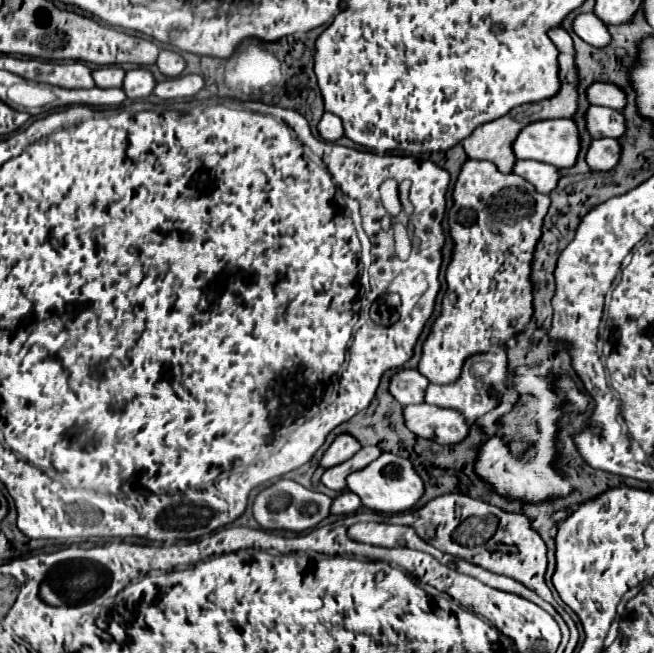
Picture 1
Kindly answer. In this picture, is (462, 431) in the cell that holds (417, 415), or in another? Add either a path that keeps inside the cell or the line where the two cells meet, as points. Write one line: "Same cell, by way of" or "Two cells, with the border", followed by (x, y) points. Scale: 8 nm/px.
Same cell, by way of (460, 427)

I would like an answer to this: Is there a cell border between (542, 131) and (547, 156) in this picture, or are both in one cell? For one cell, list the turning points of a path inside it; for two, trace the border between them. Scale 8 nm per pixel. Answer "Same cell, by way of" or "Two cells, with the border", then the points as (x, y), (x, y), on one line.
Same cell, by way of (548, 156)

